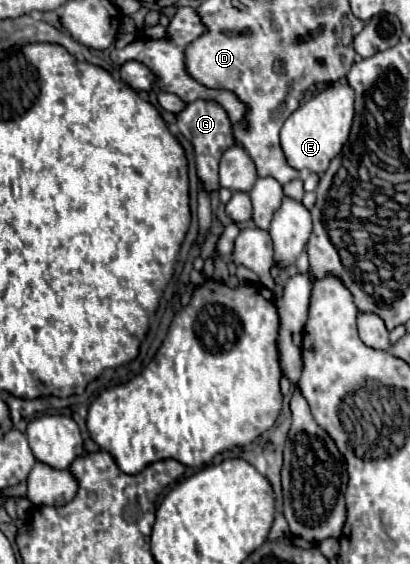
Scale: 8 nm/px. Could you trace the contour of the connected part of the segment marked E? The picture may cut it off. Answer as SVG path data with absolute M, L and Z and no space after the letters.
M347 82L329 84L317 96L301 104L283 124L281 128L281 148L287 156L289 166L301 170L307 168L311 172L327 170L331 158L339 154L343 144L347 142L351 122L353 122L353 90Z

